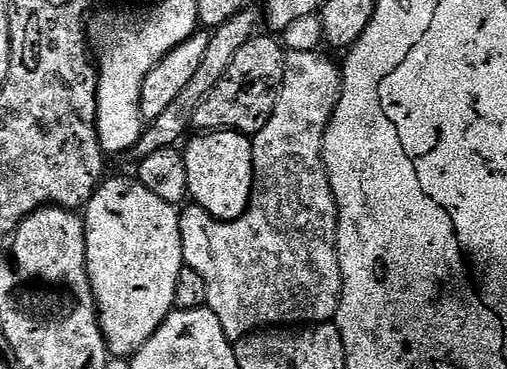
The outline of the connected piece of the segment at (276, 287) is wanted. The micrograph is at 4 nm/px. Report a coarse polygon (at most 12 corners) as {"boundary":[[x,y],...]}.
{"boundary":[[287,54],[237,221],[184,264],[230,339],[340,306],[324,136],[341,70]]}

